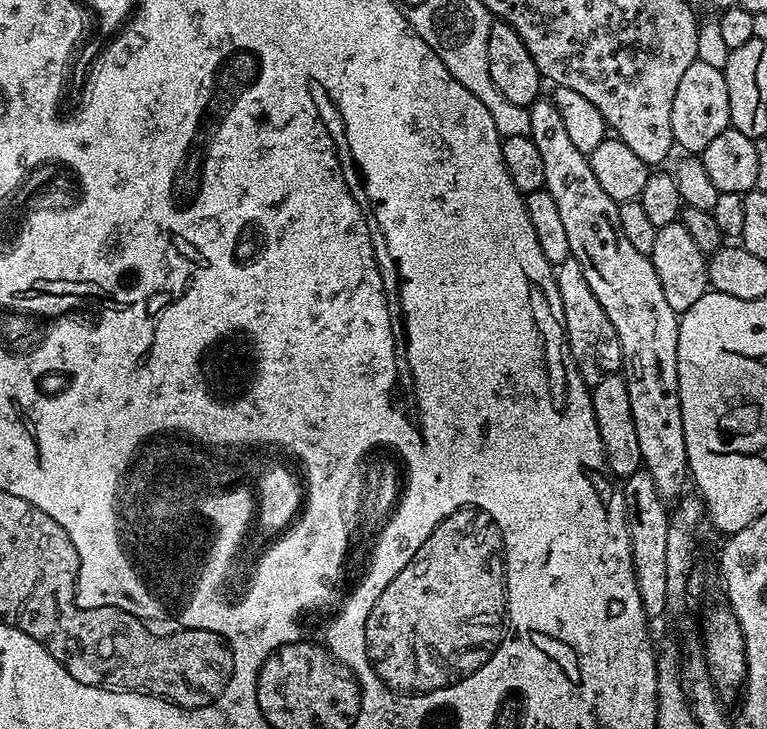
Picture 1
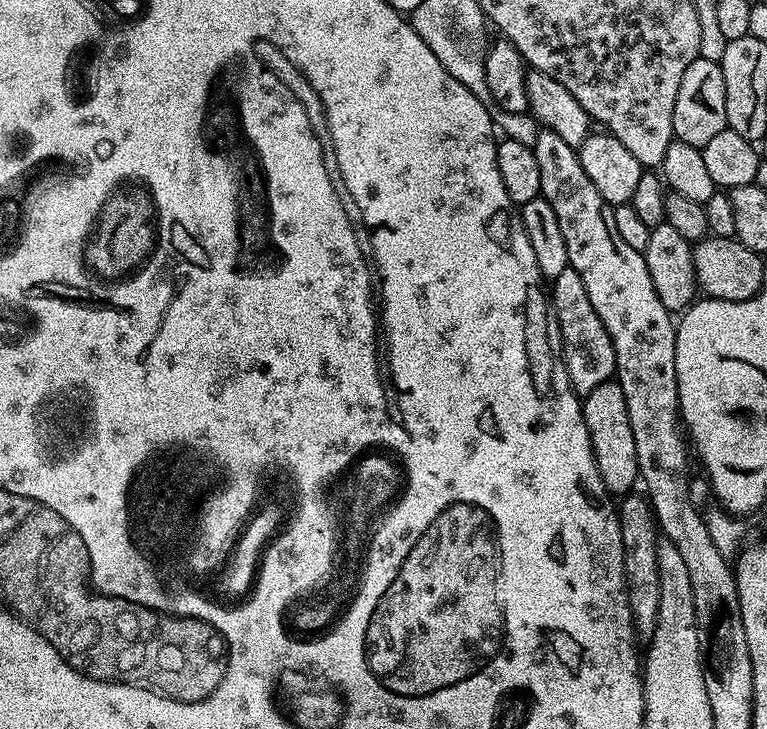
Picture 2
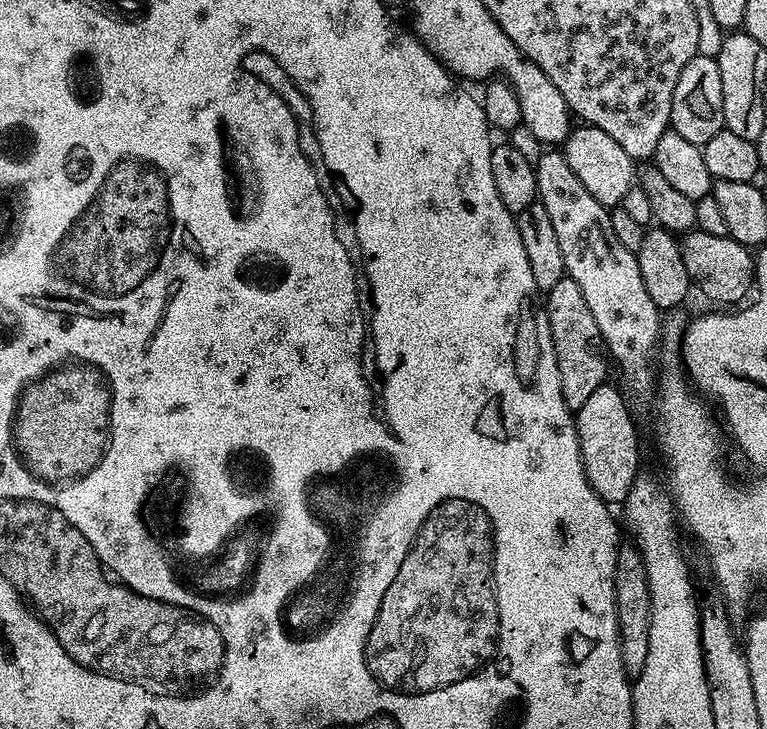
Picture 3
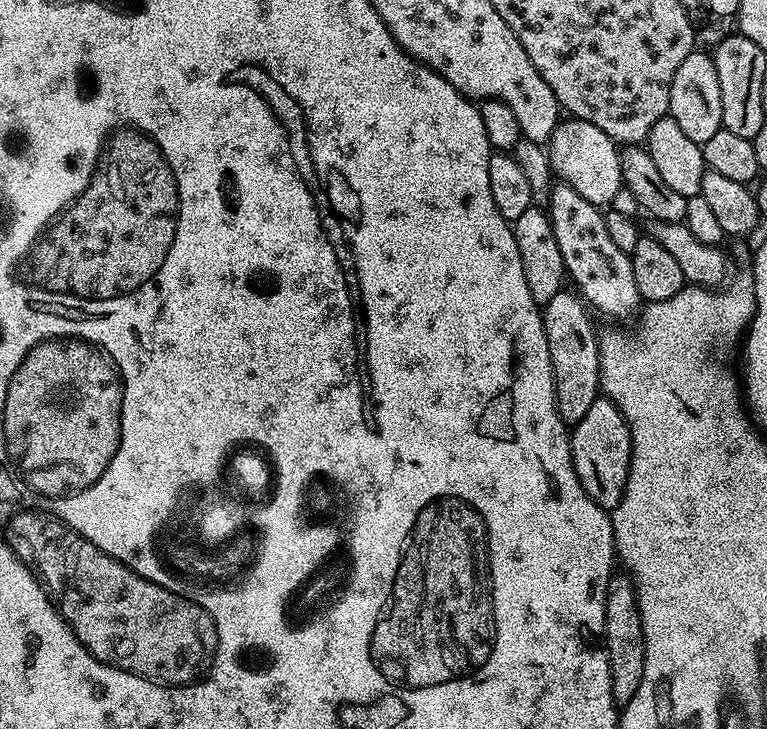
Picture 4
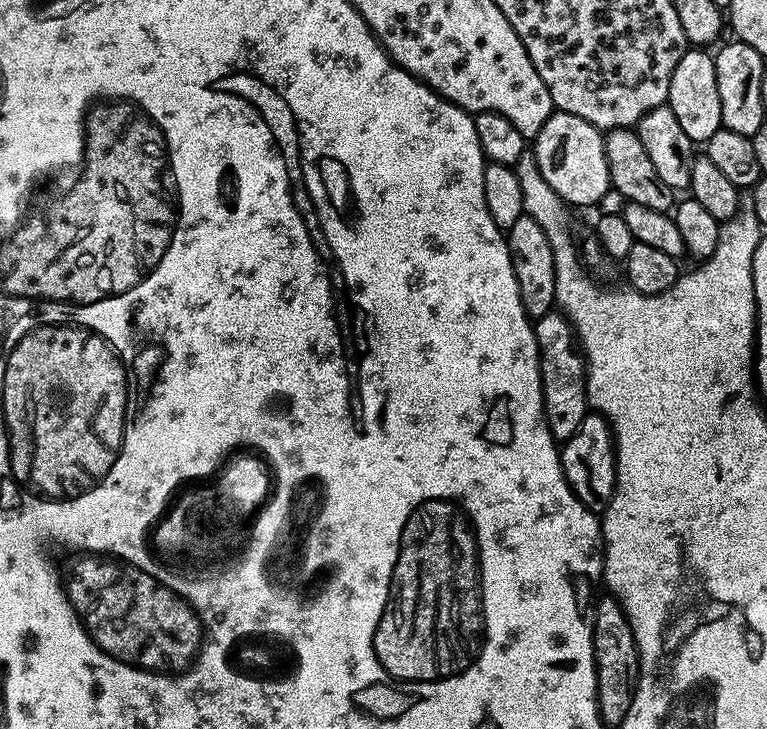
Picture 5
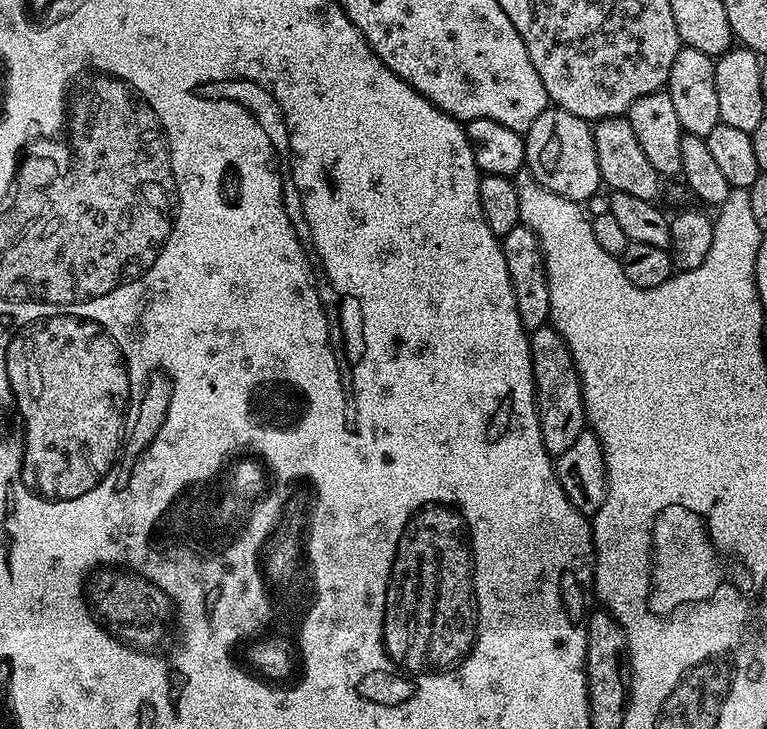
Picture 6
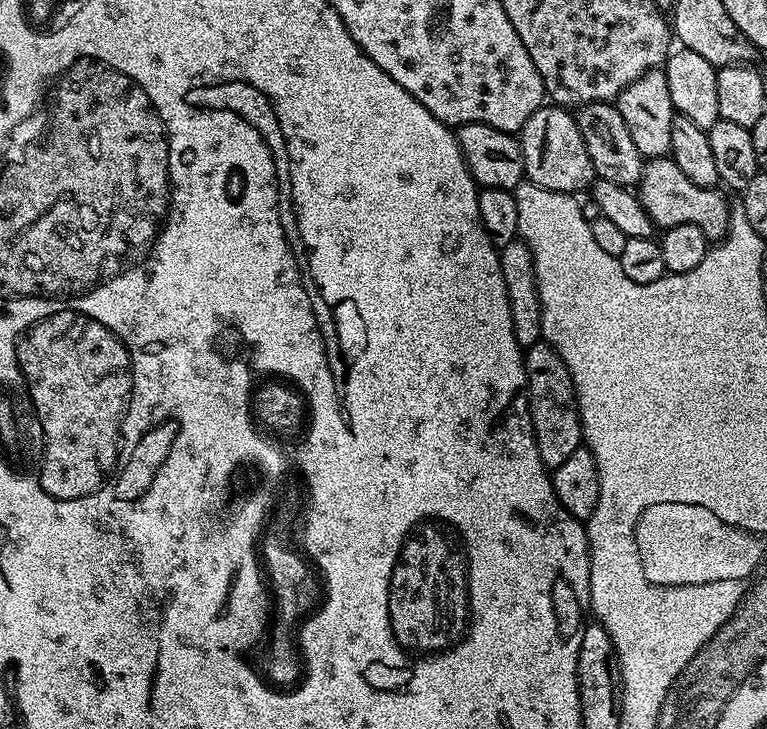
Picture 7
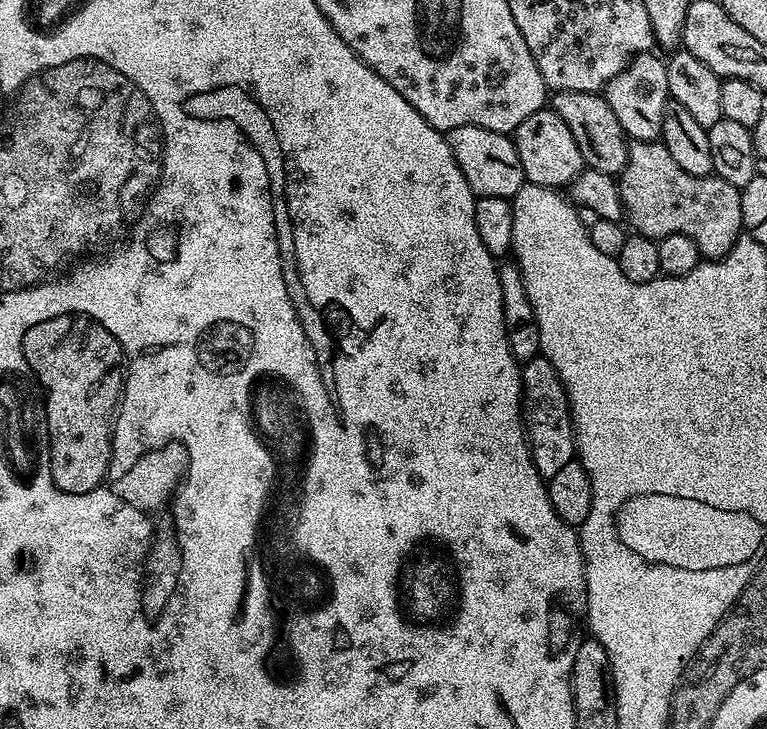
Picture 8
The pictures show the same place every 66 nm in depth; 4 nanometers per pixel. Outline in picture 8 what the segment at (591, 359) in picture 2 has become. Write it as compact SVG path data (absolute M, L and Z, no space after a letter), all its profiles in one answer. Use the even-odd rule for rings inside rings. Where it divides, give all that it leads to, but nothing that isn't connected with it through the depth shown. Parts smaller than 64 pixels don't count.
M538 355L523 361L520 369L520 390L522 393L522 419L524 421L524 435L528 437L528 449L532 452L532 461L542 477L558 474L566 462L576 456L576 435L572 429L572 411L568 408L568 395L550 362L545 356Z

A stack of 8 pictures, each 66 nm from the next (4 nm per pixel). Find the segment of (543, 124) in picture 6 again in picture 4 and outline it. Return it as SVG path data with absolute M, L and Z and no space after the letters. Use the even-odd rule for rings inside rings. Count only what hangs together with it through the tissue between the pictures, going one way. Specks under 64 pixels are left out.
M575 118L561 119L546 147L553 173L563 183L578 190L578 194L582 194L586 202L597 206L611 205L614 194L618 194L618 190L624 187L620 148L616 141L598 130L598 126Z

